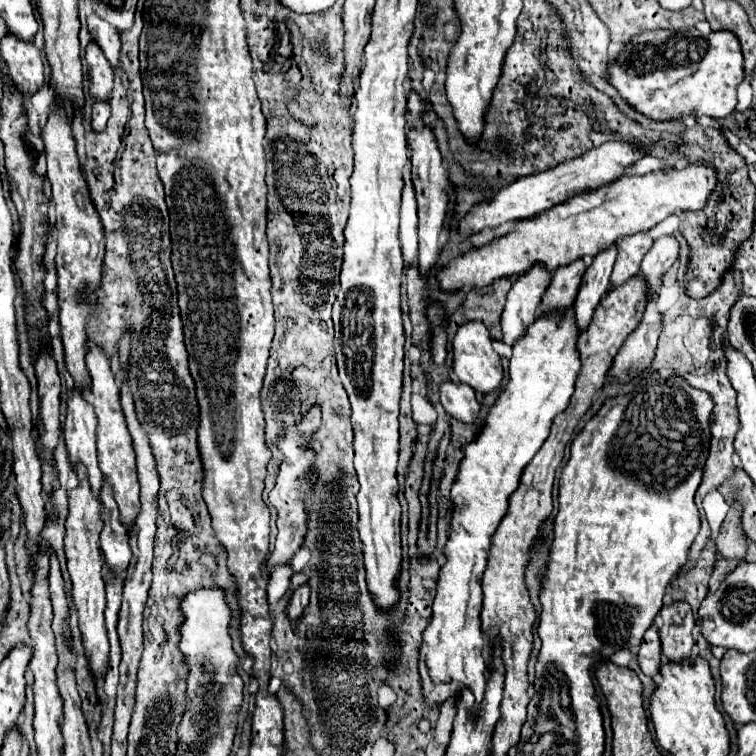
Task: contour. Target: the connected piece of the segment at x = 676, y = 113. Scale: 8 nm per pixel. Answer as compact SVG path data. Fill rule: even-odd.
M653 30L641 32L625 44L621 54L607 68L607 82L619 92L619 96L643 116L665 122L685 122L687 116L715 116L725 118L735 110L737 86L743 82L743 54L737 38L731 32L709 32L701 36L697 30Z

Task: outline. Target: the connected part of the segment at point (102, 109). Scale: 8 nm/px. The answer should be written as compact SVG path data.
M107 102L105 104L93 104L93 114L91 114L93 132L103 132L105 130L109 114L111 114L111 108L109 108Z

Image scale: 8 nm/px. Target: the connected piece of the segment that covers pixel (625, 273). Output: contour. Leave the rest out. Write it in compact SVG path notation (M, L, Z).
M647 232L621 238L621 242L617 246L617 260L615 260L611 282L609 282L609 292L615 290L617 286L625 284L629 278L637 276L637 268L643 260L645 252L651 248L651 244L653 242Z

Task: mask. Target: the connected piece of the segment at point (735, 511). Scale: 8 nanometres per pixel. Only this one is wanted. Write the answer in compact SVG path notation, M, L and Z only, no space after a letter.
M731 502L729 512L721 524L721 532L715 540L717 552L731 562L725 574L733 572L733 568L737 568L737 564L743 562L747 554L747 534L741 526L741 512L743 506L739 502Z

